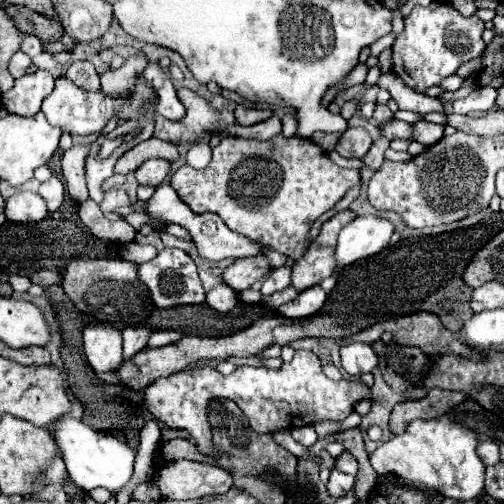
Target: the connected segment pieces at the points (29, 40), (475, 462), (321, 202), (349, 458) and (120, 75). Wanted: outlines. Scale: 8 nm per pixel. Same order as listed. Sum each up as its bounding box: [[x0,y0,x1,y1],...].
[[20,35,42,57],[370,417,484,501],[170,135,358,259],[336,451,358,475],[100,53,146,95]]

